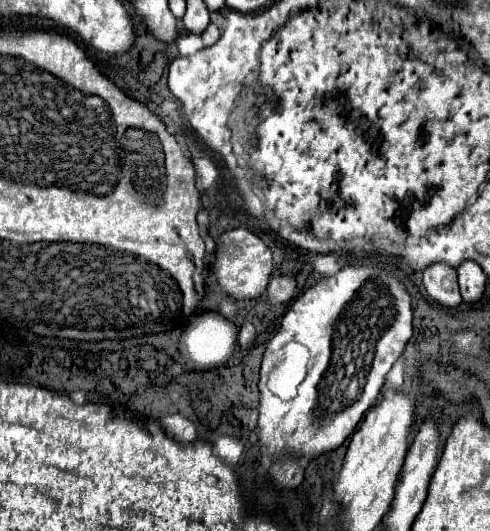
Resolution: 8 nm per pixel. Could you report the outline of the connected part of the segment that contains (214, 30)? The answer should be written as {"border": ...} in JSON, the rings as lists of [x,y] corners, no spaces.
{"border":[[[209,23],[209,27],[201,33],[201,39],[203,39],[203,45],[205,47],[211,47],[213,43],[217,43],[217,39],[219,39],[219,35],[221,35],[221,31],[219,31],[219,27],[217,25],[213,25],[213,23]]]}

